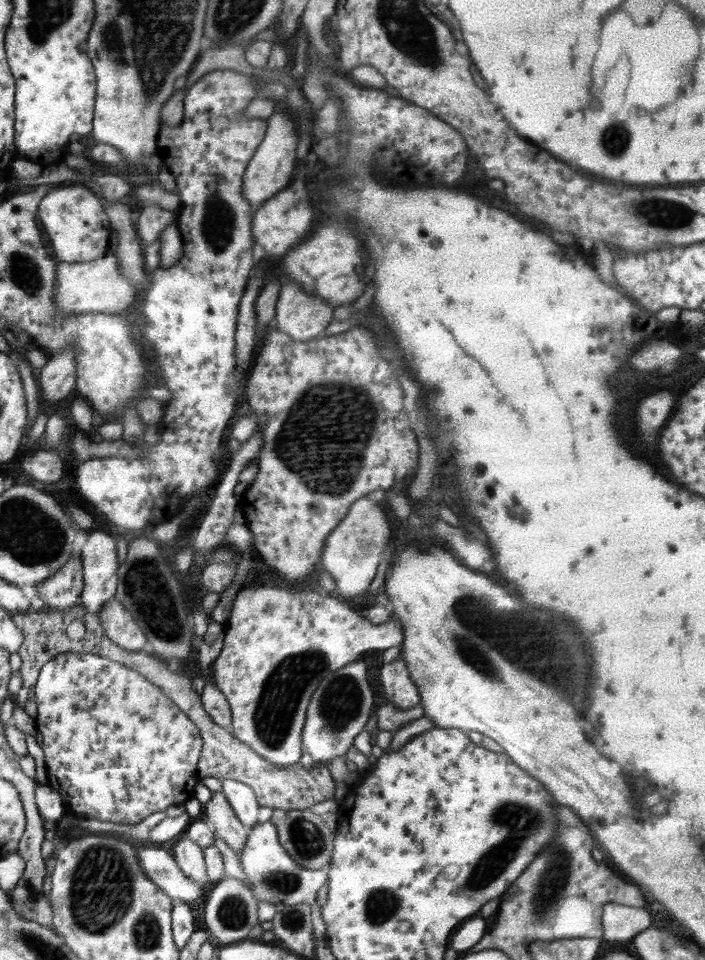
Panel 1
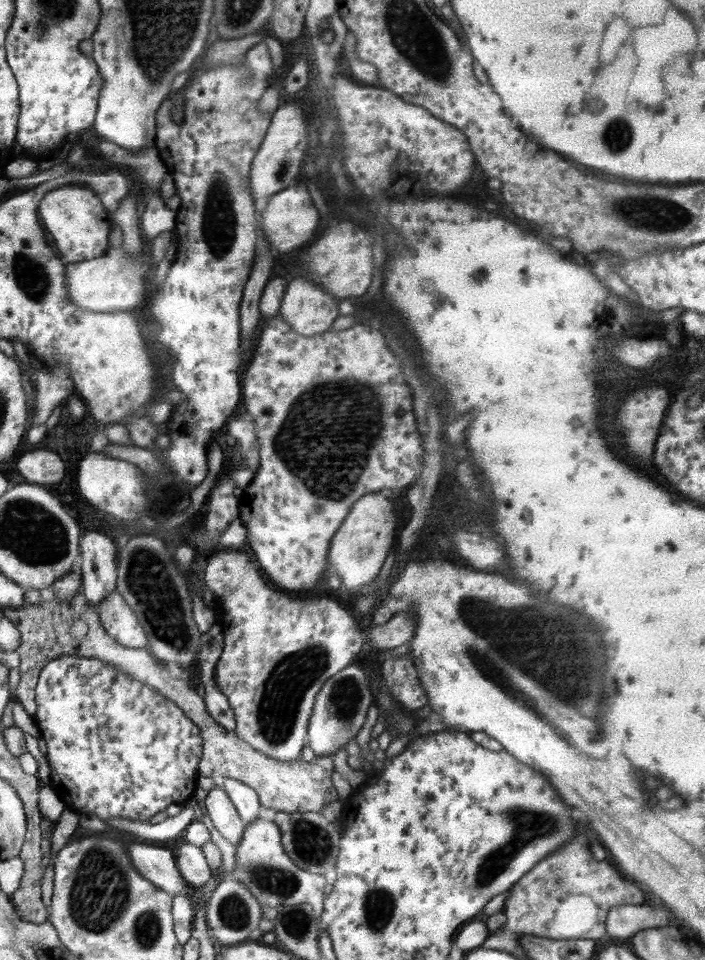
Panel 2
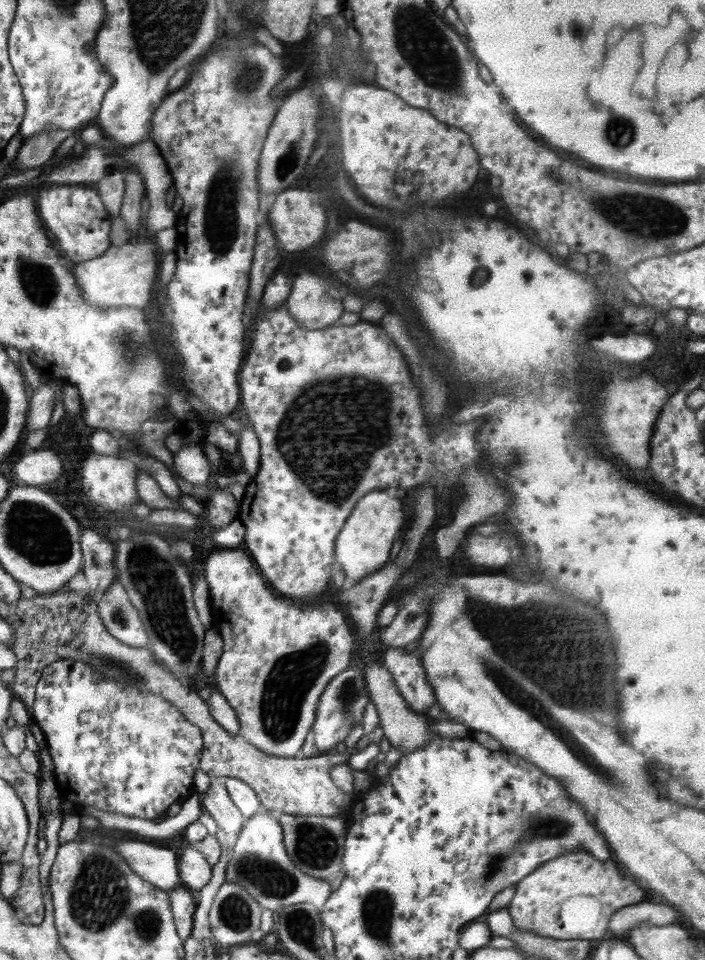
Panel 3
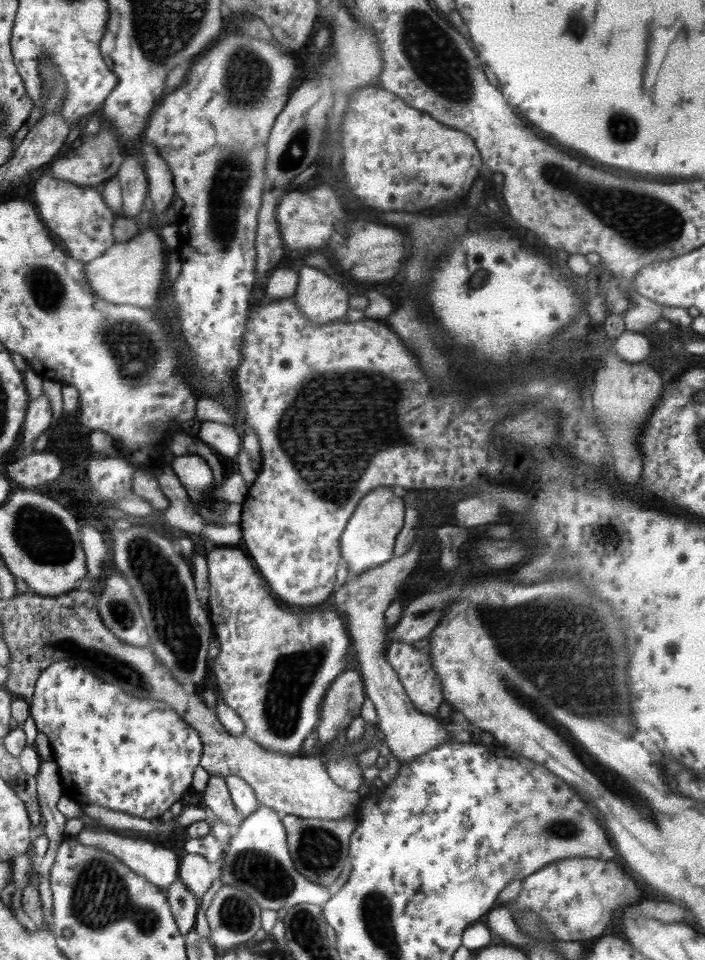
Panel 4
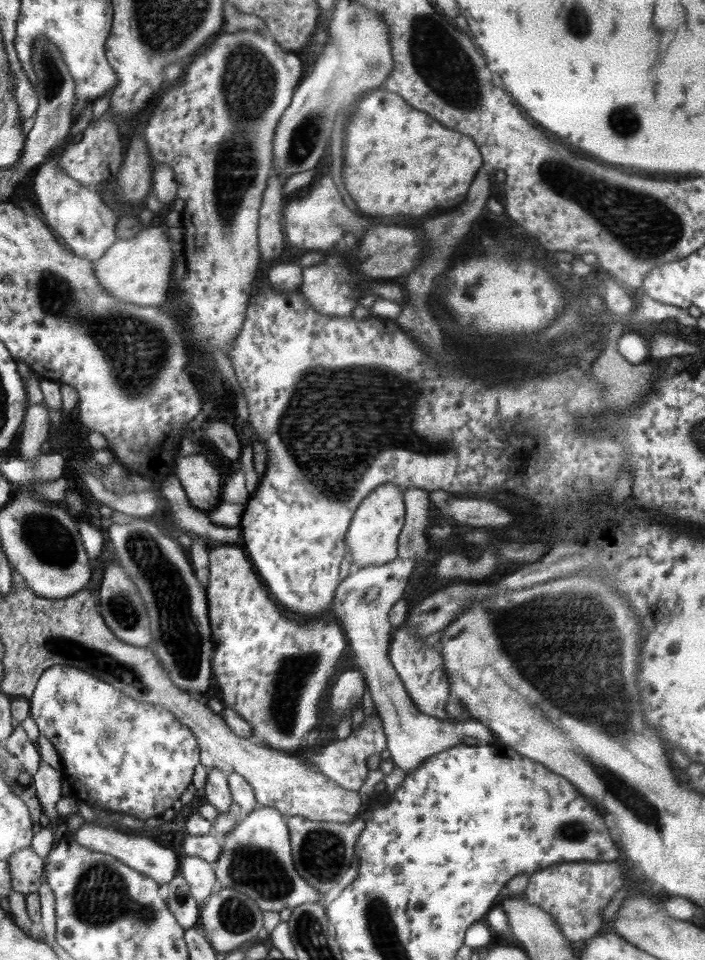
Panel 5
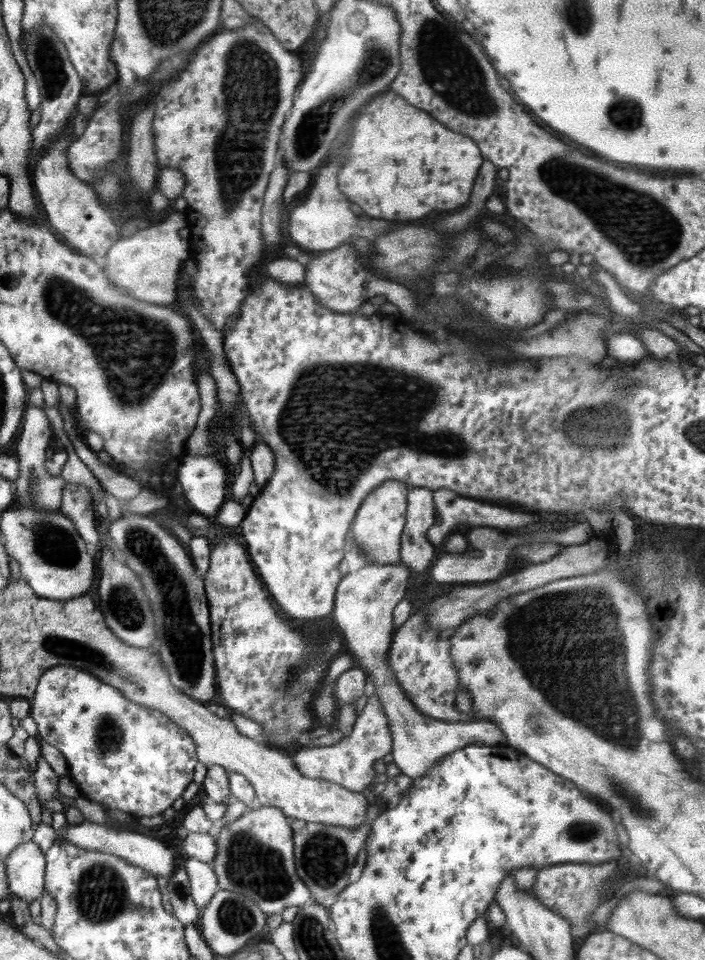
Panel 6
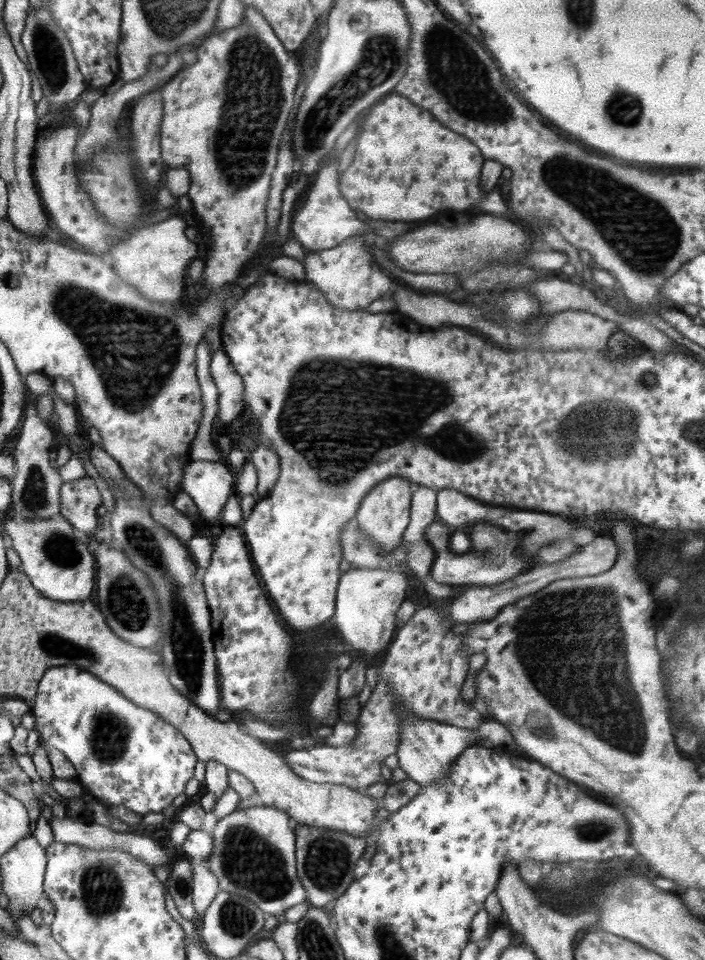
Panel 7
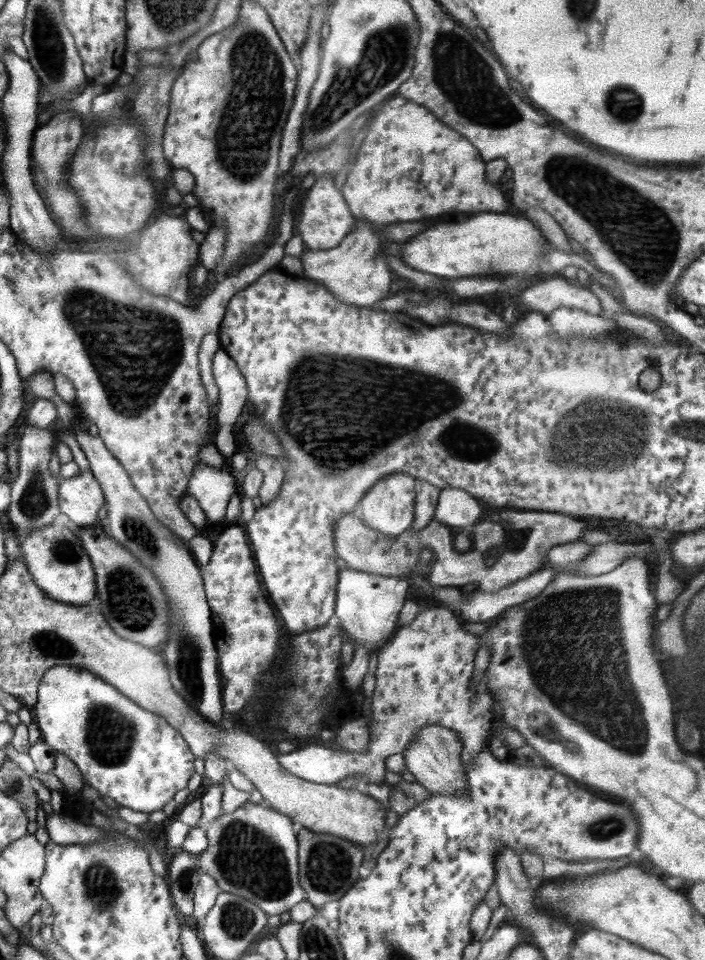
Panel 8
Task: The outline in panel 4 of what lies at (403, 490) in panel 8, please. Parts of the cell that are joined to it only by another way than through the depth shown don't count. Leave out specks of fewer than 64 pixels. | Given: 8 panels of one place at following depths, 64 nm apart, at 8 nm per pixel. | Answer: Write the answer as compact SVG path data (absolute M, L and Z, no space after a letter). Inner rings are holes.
M389 486L373 488L360 500L340 539L342 561L348 565L350 575L380 566L393 557L396 535L404 524L405 508L403 498L394 496Z

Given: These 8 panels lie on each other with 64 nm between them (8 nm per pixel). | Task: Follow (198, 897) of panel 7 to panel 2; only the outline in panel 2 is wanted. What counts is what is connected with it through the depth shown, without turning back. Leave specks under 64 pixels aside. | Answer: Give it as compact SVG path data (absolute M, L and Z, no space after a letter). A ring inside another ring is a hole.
M186 841L178 848L176 865L184 881L193 888L200 888L212 878L212 872L207 864L202 848Z

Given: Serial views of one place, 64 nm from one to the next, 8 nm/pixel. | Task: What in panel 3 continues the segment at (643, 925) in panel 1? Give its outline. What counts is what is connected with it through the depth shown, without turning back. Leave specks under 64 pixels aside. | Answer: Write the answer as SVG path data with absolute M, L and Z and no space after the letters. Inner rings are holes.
M652 902L636 903L624 906L610 917L608 928L612 934L626 934L631 928L640 923L648 923L656 926L674 924L678 918L678 912L665 904L652 904Z

